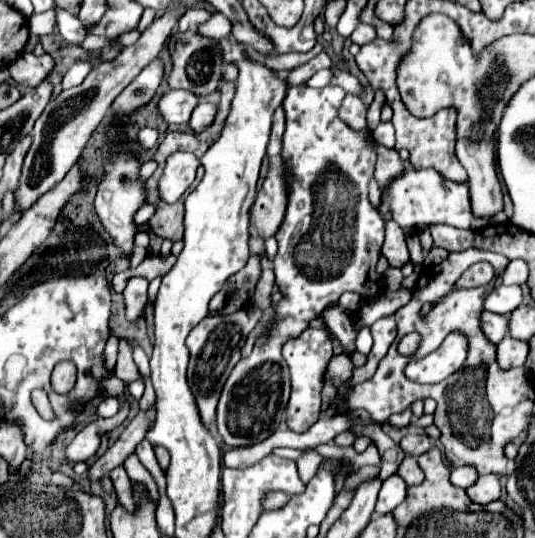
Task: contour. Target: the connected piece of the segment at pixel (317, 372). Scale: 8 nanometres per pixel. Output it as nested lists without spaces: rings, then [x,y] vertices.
[[[312,327],[304,329],[298,337],[292,337],[282,347],[282,357],[286,359],[288,369],[290,369],[290,377],[292,377],[292,395],[290,395],[288,413],[286,413],[288,429],[292,429],[296,433],[304,433],[320,419],[320,415],[322,415],[320,391],[322,391],[322,383],[324,383],[324,369],[326,369],[332,355],[334,355],[332,341],[328,339],[326,331],[312,329]]]

